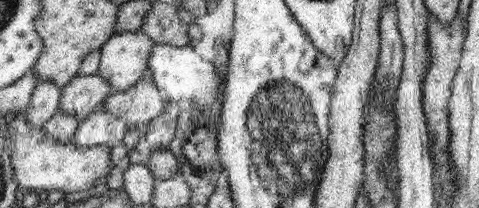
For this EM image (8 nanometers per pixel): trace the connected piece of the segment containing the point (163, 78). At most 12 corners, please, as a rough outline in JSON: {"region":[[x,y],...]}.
{"region":[[155,43],[149,74],[166,101],[208,109],[224,82],[192,46]]}

